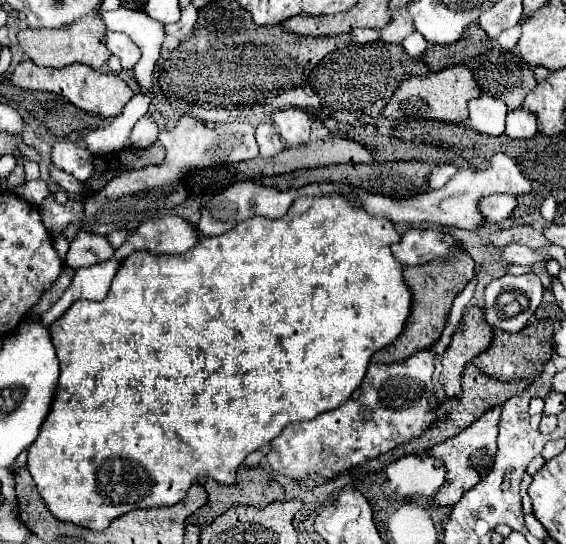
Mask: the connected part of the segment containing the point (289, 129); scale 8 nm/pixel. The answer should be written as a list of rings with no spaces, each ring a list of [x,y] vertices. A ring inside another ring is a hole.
[[[302,108],[278,110],[272,118],[272,124],[274,124],[276,132],[282,136],[282,140],[288,142],[290,146],[300,146],[300,144],[310,142],[312,118]]]

